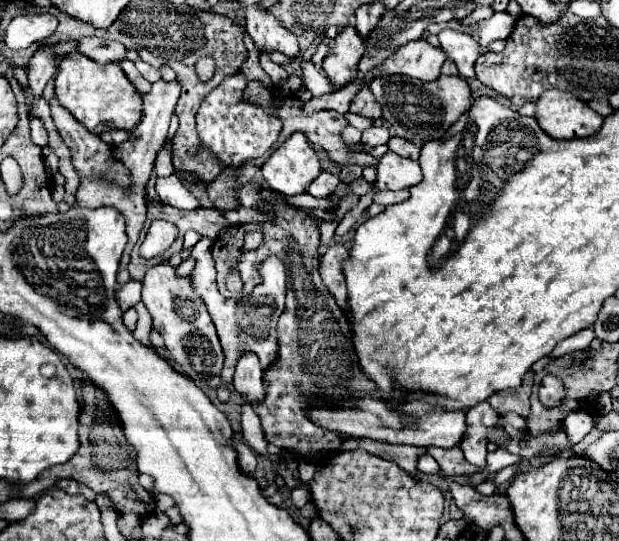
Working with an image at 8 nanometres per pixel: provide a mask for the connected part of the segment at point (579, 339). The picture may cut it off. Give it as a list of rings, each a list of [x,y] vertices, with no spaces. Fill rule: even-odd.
[[[593,329],[579,331],[579,333],[575,333],[571,339],[561,341],[561,343],[557,345],[557,349],[555,349],[555,351],[551,351],[551,355],[553,355],[553,357],[561,357],[561,355],[565,355],[565,353],[583,351],[583,349],[587,349],[587,347],[589,347],[589,343],[593,341],[593,337],[595,337]]]

